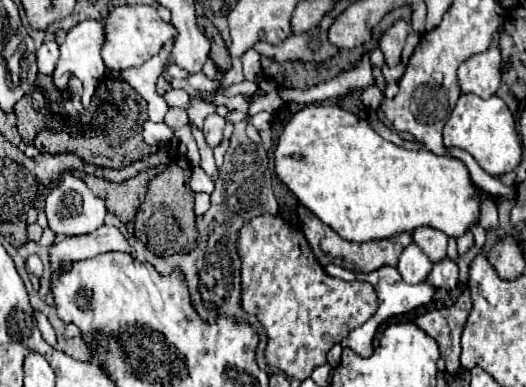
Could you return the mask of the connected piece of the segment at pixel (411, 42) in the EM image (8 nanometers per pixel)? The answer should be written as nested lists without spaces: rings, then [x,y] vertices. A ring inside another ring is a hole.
[[[411,32],[405,42],[405,45],[403,47],[402,55],[401,55],[401,62],[405,65],[408,63],[409,58],[411,57],[411,54],[413,53],[413,50],[417,46],[417,44],[420,42],[420,35]]]

